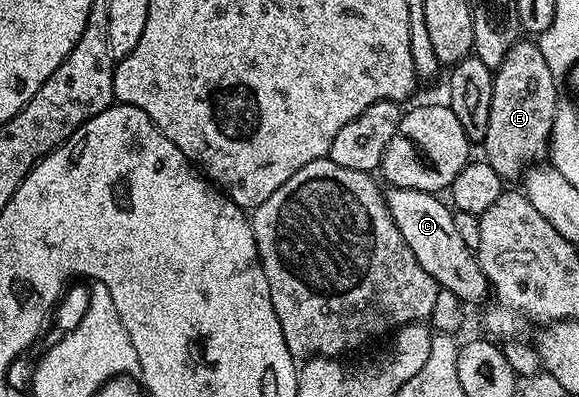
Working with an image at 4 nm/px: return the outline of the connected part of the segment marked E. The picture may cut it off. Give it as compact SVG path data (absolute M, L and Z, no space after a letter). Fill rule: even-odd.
M528 37L515 43L499 67L495 68L490 97L490 121L486 125L482 147L483 158L500 179L519 180L529 167L543 164L549 158L552 126L558 106L556 83L558 76L550 73L550 65L546 65L546 57L542 57L539 42Z

